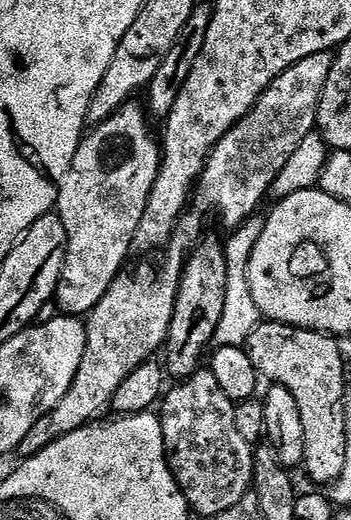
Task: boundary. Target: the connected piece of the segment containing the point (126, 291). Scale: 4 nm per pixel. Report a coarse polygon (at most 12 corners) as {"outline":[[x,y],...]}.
{"outline":[[330,53],[281,72],[211,149],[163,267],[120,272],[20,459],[102,419],[164,349],[203,217],[256,217],[316,129]]}

